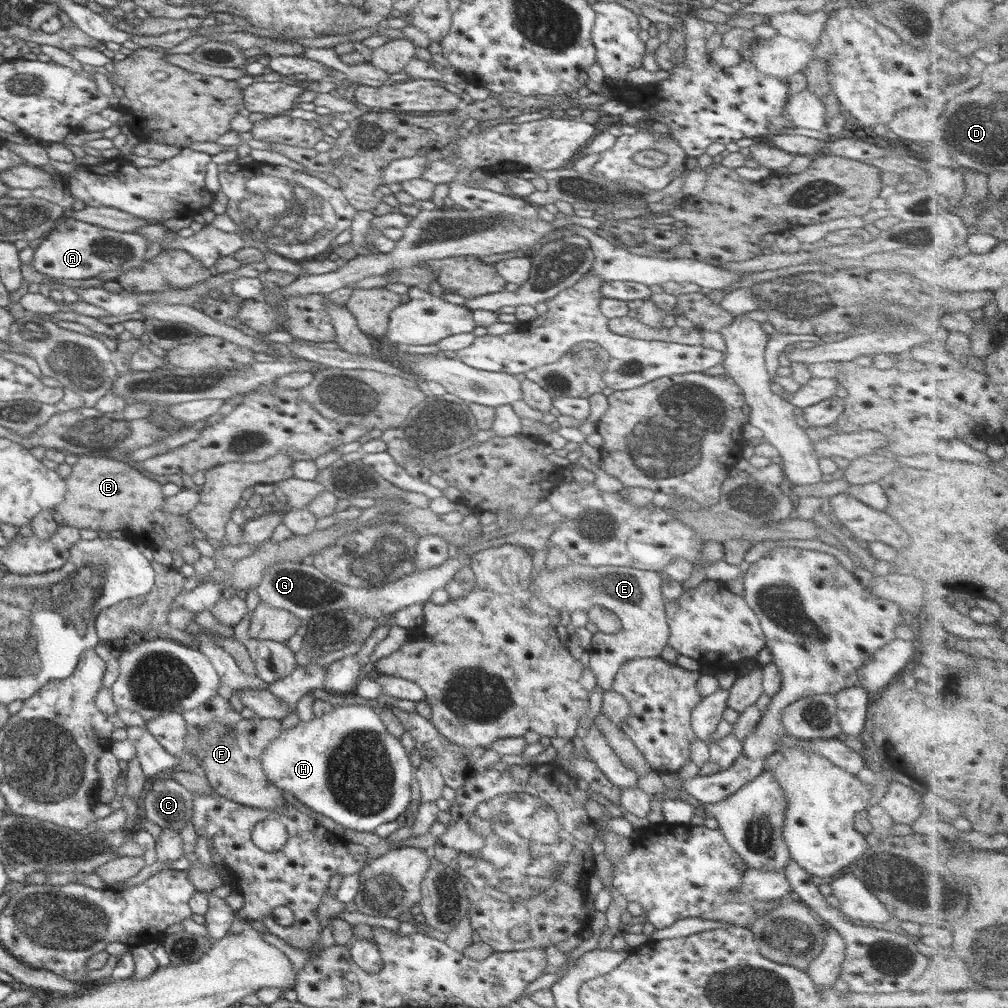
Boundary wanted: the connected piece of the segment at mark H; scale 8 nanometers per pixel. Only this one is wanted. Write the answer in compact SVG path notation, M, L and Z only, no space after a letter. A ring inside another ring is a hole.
M353 704L337 705L325 715L314 716L310 722L299 722L294 728L281 730L264 749L260 760L268 782L280 792L289 792L309 811L323 814L343 829L373 832L377 825L394 821L408 807L415 772L408 756L399 740L386 732L373 708Z

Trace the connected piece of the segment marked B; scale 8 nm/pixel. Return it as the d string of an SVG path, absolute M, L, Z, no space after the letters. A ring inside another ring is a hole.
M80 455L70 466L71 472L64 478L65 498L51 509L51 517L57 526L66 525L87 530L121 530L135 536L145 536L153 548L165 548L168 552L179 552L183 561L192 565L199 558L193 541L191 525L187 518L161 513L165 496L161 492L161 481L139 472L127 462L105 456Z

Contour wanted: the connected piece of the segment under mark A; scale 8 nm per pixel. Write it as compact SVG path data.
M68 214L65 215L65 220L56 222L55 228L34 249L30 265L36 273L53 279L83 280L109 271L118 271L121 274L144 264L144 254L148 246L148 241L134 232L106 230L73 220Z

